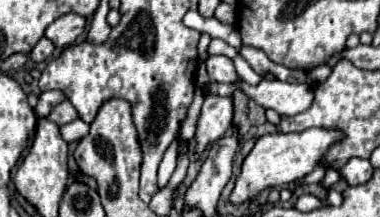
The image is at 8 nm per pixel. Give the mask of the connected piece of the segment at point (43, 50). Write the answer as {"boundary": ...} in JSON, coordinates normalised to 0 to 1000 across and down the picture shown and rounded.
{"boundary":[[[108,175],[103,194],[97,194],[97,212],[82,230],[82,276],[87,286],[113,286],[118,267],[129,267],[134,258],[134,240],[145,230],[145,212],[139,212],[139,194],[129,194],[129,175]]]}

